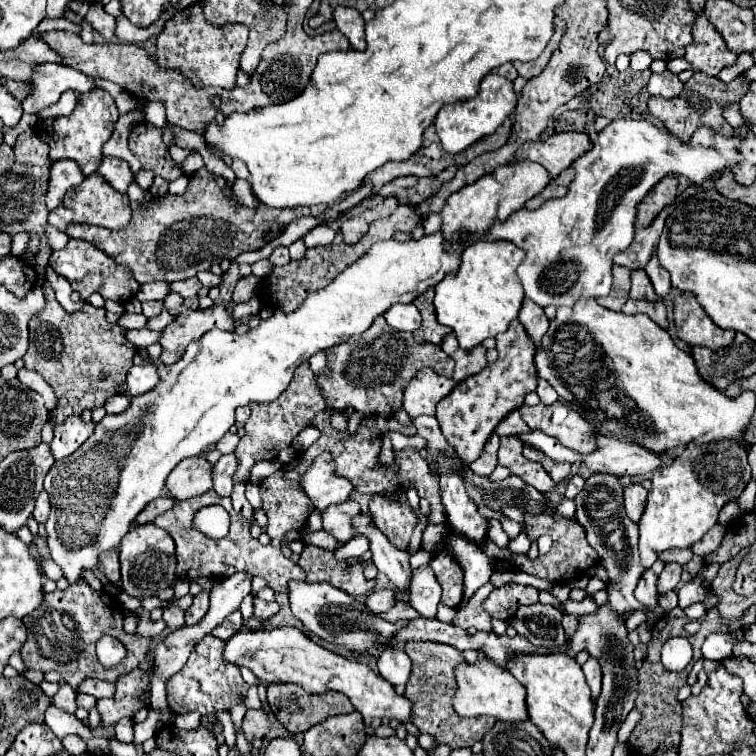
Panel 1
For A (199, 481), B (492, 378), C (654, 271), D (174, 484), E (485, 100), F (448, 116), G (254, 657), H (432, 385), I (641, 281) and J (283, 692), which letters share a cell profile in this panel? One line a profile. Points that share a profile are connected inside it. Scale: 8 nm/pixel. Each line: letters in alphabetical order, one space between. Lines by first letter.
A D
B
C
E F
G
H
I
J

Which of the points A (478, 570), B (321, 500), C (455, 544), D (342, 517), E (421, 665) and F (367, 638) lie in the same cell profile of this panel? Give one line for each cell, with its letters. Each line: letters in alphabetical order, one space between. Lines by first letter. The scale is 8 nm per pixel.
A C
B
D
E
F

